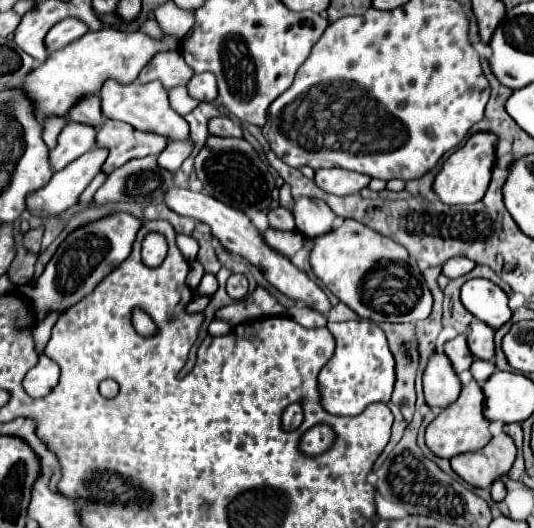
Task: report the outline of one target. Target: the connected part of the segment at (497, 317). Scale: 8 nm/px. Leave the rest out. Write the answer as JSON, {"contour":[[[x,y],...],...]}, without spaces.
{"contour":[[[472,279],[462,287],[464,307],[480,321],[492,329],[500,329],[512,319],[512,309],[508,307],[508,295],[488,279]]]}

